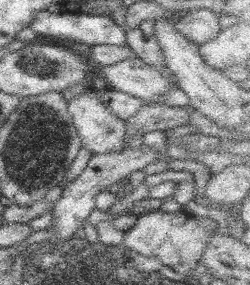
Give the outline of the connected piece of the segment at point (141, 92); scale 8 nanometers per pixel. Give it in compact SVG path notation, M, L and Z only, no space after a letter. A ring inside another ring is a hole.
M138 57L128 58L111 66L95 66L94 73L103 77L110 89L116 89L141 100L156 100L173 89L173 83L156 68Z

